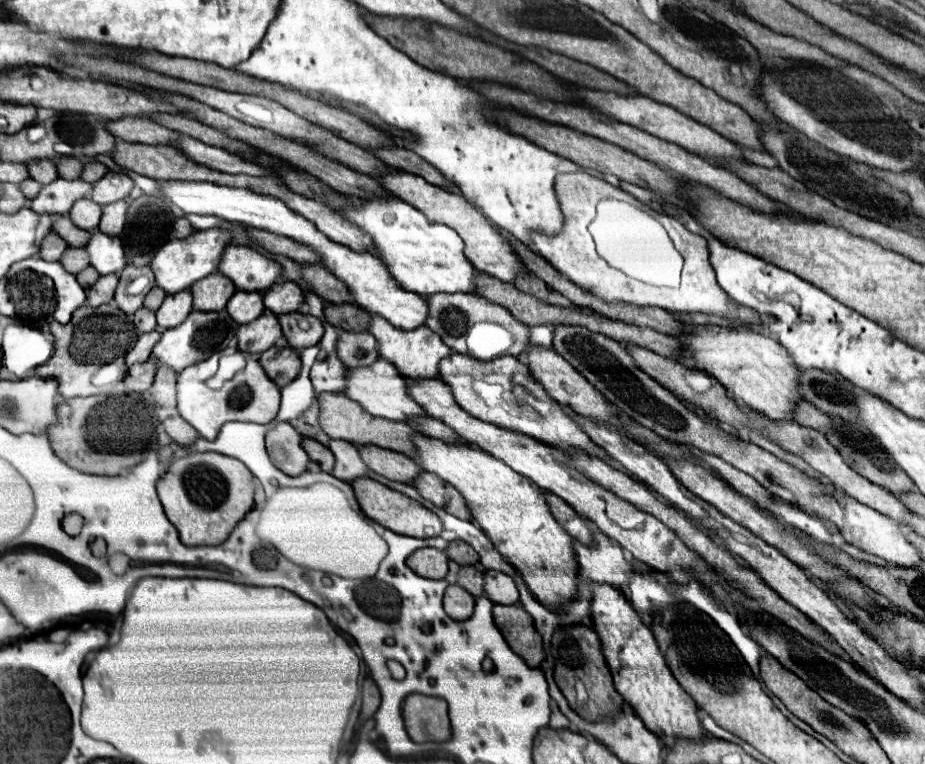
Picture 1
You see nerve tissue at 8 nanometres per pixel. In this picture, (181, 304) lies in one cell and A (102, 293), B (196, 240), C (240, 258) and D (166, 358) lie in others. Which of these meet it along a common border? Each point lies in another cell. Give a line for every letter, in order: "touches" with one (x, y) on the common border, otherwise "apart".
A: apart
B: touches (177, 293)
C: apart
D: touches (178, 324)

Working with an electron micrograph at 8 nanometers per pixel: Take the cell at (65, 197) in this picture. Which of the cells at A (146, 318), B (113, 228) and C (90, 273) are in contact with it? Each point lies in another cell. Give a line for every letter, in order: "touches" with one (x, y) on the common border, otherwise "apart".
A: apart
B: apart
C: apart

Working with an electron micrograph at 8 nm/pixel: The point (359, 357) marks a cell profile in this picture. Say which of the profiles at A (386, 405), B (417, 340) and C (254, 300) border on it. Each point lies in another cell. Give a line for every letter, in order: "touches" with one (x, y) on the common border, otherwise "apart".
A: touches (363, 365)
B: touches (376, 342)
C: apart

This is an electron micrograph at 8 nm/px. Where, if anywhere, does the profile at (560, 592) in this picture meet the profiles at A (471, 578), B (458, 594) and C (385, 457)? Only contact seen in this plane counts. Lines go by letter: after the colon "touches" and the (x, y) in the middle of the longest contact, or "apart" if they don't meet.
A: apart
B: apart
C: touches (417, 463)

